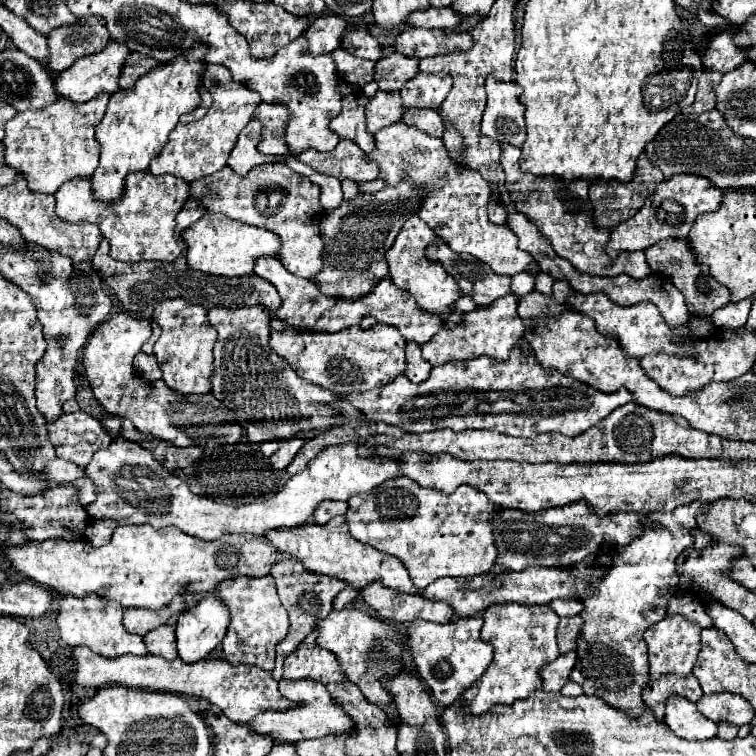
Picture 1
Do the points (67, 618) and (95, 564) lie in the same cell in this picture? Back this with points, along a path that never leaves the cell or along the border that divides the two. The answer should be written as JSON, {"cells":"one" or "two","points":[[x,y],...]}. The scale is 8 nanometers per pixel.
{"cells":"two","points":[[57,597],[74,596],[82,598],[86,597],[86,595],[96,594],[109,600],[120,602],[120,605],[125,609]]}

